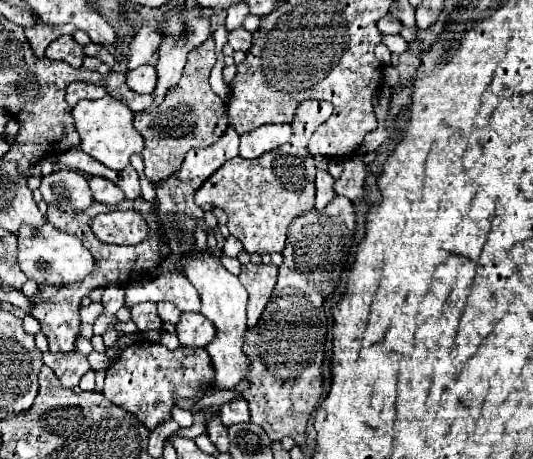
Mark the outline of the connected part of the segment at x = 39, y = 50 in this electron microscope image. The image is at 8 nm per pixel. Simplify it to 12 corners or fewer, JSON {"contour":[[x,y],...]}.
{"contour":[[36,23],[26,27],[26,37],[38,57],[64,33],[68,25]]}

